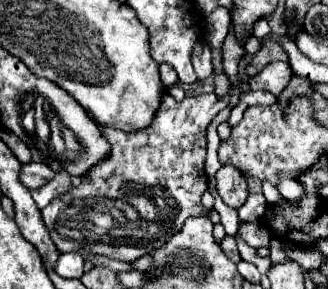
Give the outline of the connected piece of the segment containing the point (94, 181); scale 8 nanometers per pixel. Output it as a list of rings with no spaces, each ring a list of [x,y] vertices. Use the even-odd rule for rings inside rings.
[[[168,93],[162,99],[162,105],[152,121],[150,127],[134,133],[124,133],[116,129],[102,127],[102,133],[112,145],[110,157],[100,161],[94,169],[90,169],[84,177],[80,187],[72,187],[62,197],[52,199],[42,209],[42,221],[56,243],[60,253],[80,251],[86,249],[94,255],[104,255],[118,261],[136,261],[142,255],[148,255],[160,249],[174,233],[178,233],[188,217],[208,217],[210,211],[202,207],[200,197],[208,189],[208,179],[204,173],[206,161],[206,129],[210,121],[228,105],[226,99],[218,99],[214,93],[198,95],[198,97],[184,97],[184,101],[176,101]],[[130,205],[136,209],[138,219],[130,221],[124,215],[124,207]]]

